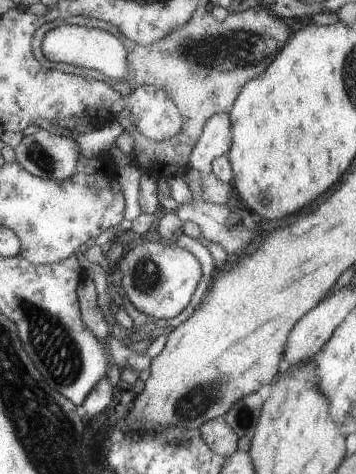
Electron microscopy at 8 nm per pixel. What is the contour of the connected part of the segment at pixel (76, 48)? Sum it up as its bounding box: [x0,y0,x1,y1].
[43,25,130,81]

